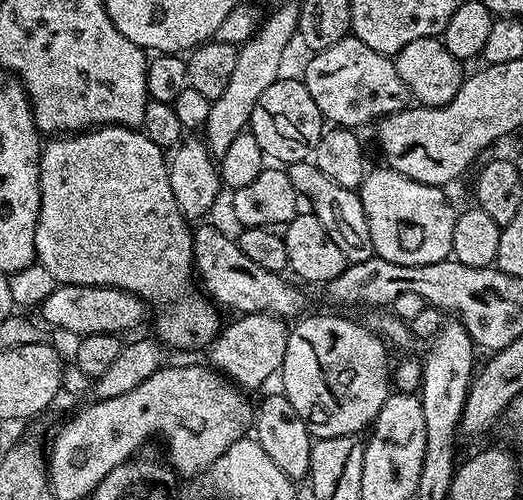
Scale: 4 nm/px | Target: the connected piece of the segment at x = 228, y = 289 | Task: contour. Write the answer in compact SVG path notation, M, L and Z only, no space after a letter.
M211 221L200 222L193 231L195 240L193 267L197 272L197 279L202 290L220 308L226 309L228 307L229 310L235 311L231 313L239 315L252 315L253 313L269 311L272 315L284 317L292 317L291 315L299 317L308 310L302 286L296 285L280 272L270 271L268 267L257 265L257 261L245 257L245 253L232 236L230 239L221 228L214 227L213 224L207 222Z

